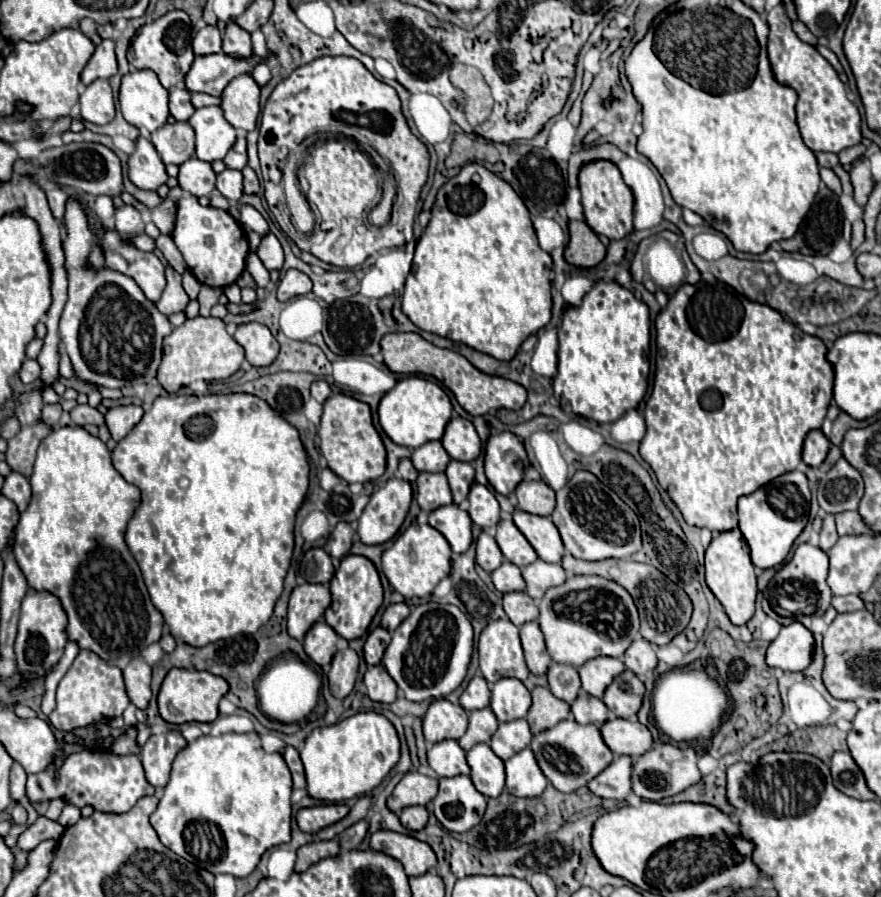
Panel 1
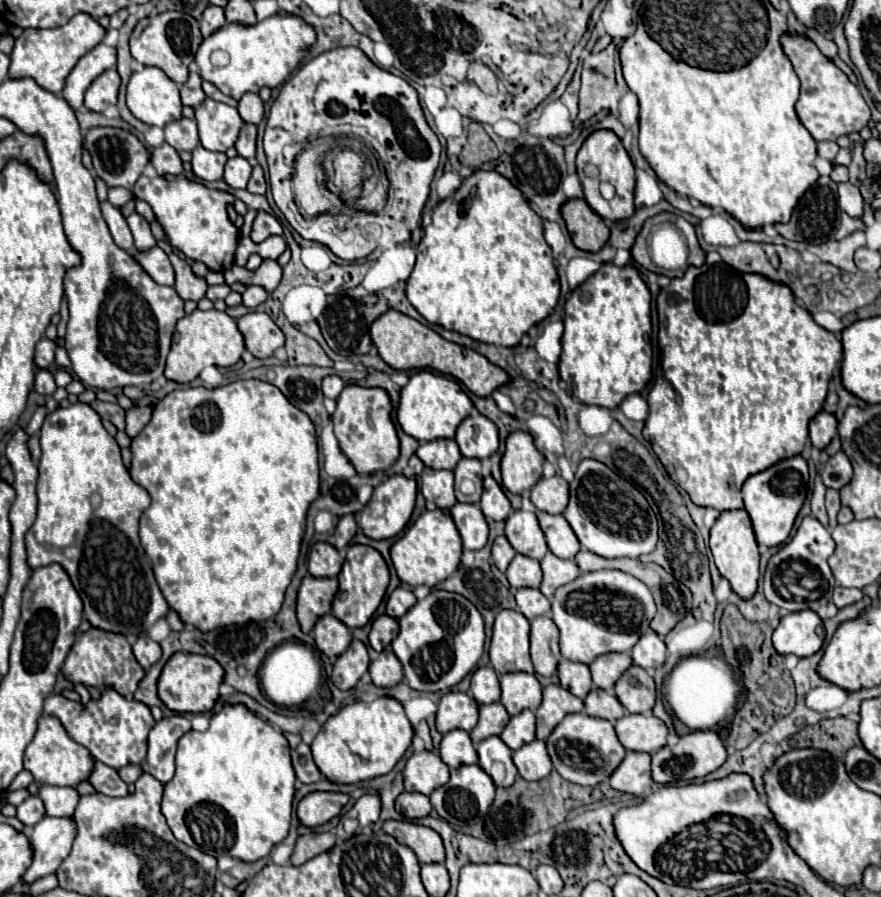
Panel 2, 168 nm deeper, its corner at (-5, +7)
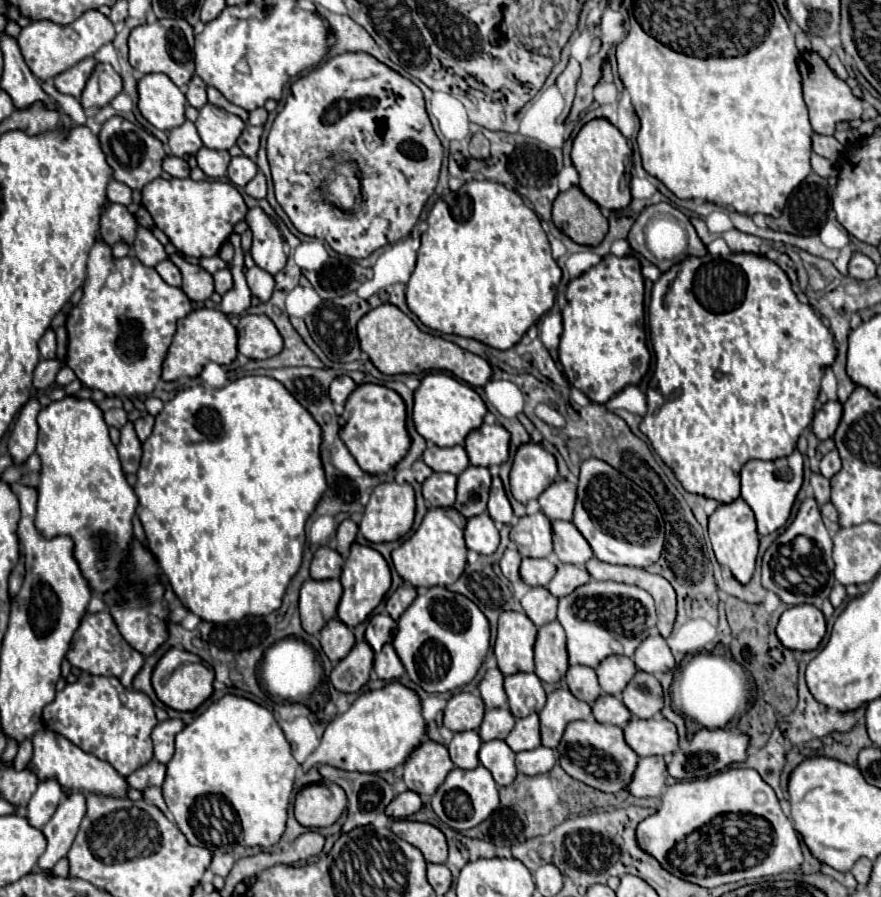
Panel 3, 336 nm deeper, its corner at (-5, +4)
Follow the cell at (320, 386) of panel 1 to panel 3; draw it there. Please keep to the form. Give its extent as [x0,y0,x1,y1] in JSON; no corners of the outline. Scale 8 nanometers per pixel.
[329,376,355,402]

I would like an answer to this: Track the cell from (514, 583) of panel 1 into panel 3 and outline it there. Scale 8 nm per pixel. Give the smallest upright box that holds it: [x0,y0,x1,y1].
[521,558,555,586]

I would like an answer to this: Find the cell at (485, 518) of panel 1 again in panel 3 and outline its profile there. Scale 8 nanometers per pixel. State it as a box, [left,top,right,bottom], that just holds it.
[489,476,513,524]

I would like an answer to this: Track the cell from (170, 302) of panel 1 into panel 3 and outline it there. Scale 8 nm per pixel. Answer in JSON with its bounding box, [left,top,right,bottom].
[169,254,215,300]

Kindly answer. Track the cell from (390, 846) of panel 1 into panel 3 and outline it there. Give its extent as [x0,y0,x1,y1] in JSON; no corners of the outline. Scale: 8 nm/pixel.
[391,820,447,864]

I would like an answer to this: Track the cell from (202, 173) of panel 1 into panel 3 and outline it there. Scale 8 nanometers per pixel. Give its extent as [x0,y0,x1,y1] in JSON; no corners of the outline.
[197,148,229,178]

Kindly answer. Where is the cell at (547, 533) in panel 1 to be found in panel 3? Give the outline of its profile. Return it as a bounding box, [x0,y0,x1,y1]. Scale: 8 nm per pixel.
[553,520,593,566]

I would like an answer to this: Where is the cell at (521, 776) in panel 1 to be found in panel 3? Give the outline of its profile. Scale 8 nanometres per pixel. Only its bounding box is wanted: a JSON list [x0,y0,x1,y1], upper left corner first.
[515,746,555,776]

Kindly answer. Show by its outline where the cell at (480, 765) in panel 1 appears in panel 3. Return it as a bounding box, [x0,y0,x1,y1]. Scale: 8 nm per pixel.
[479,740,517,786]

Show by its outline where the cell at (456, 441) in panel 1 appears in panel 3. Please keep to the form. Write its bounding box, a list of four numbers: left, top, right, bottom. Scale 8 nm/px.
[465,424,511,466]

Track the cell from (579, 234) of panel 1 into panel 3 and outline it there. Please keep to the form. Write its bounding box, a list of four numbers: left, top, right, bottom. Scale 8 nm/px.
[553,186,607,246]

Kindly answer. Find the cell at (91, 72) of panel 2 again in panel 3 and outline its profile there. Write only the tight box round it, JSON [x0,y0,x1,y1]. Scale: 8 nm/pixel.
[55,58,95,98]

